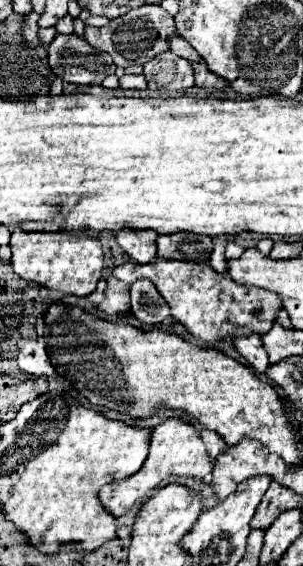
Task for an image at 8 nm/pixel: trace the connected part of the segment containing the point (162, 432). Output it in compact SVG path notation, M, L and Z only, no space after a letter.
M170 418L152 430L148 458L144 460L142 468L130 478L124 478L124 480L114 482L114 484L106 484L100 490L100 504L112 516L118 518L118 516L126 514L126 510L130 510L136 502L148 498L148 492L152 488L156 488L164 478L168 478L168 476L190 476L190 478L200 480L206 474L210 474L210 470L212 470L212 460L206 452L204 442L200 440L200 434L194 430L194 426L190 426L178 418Z

